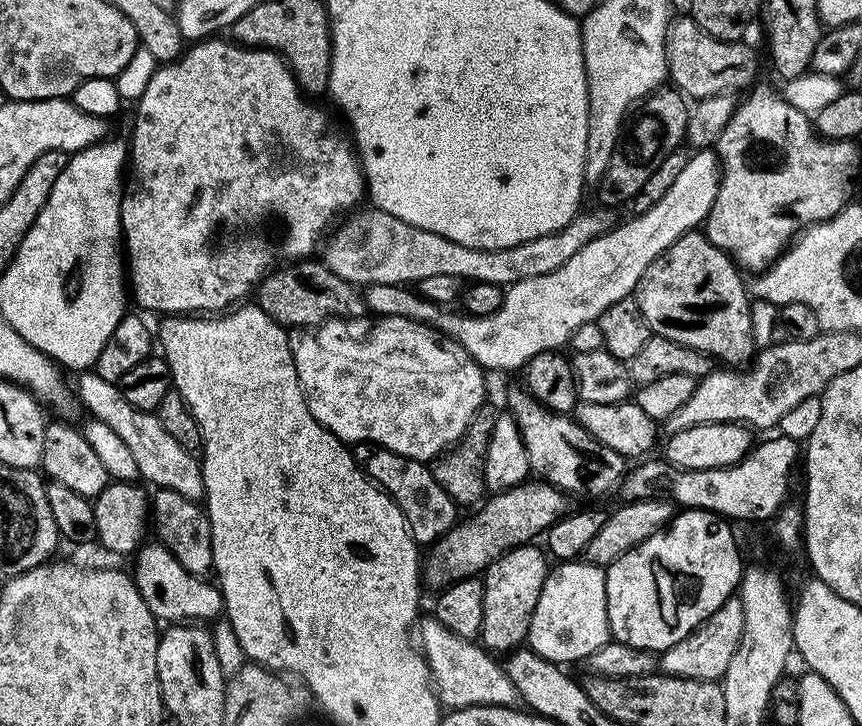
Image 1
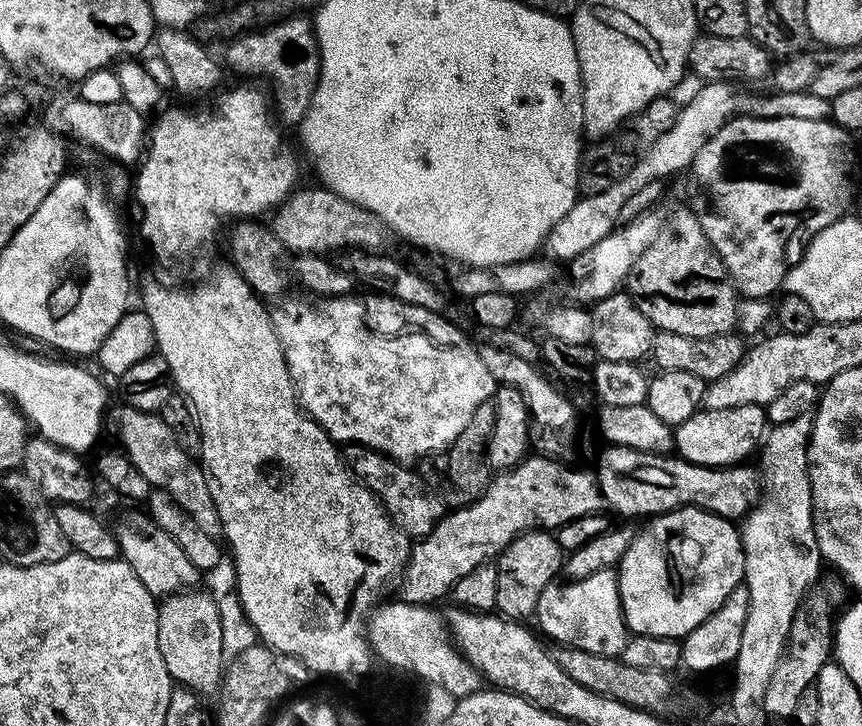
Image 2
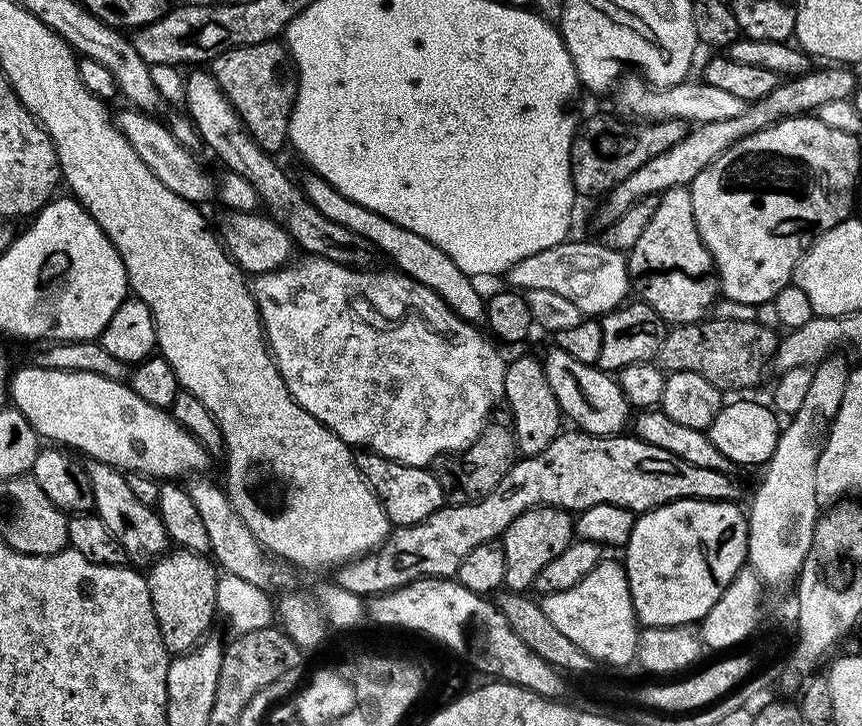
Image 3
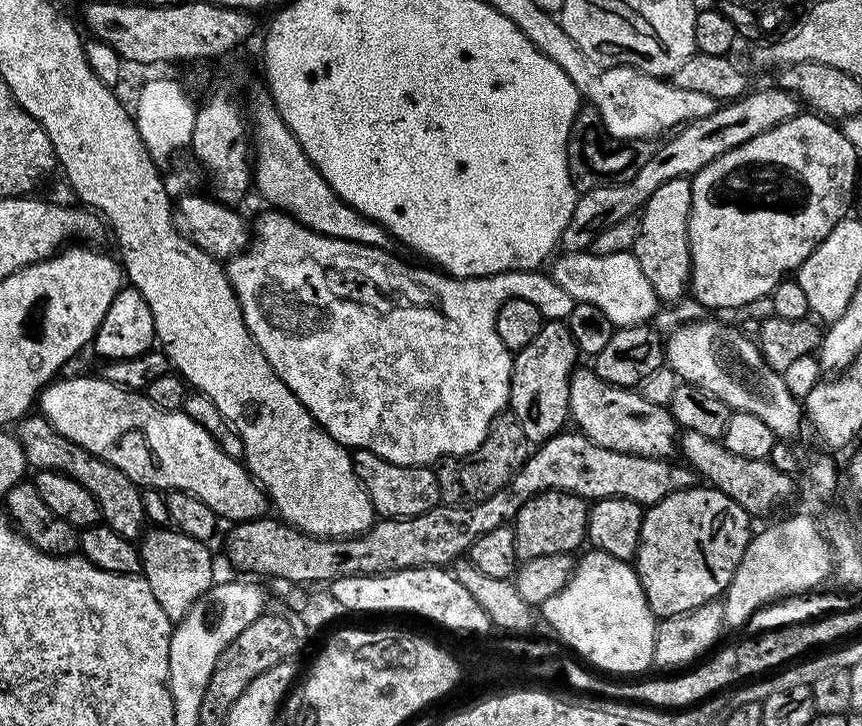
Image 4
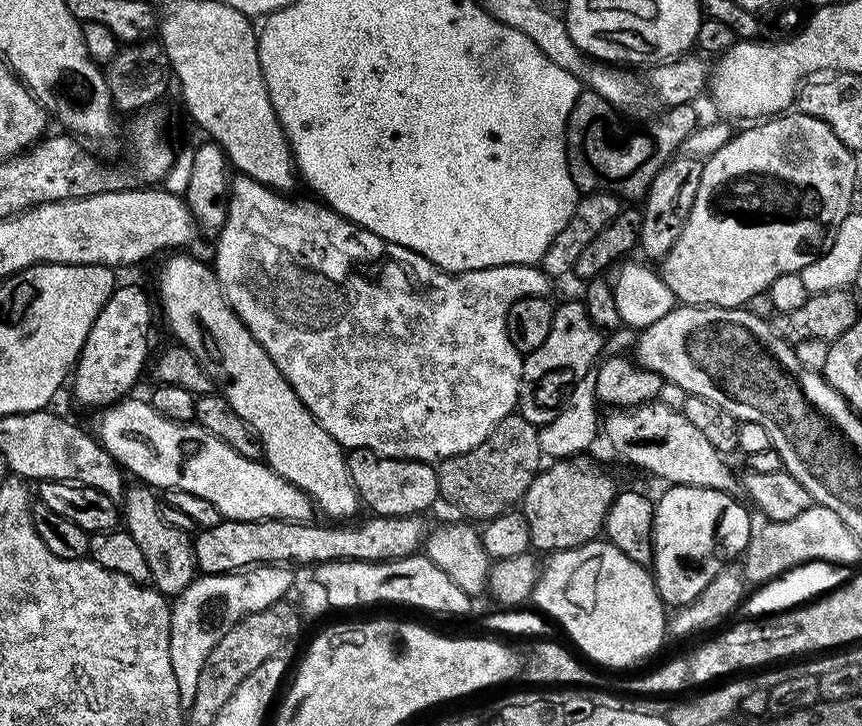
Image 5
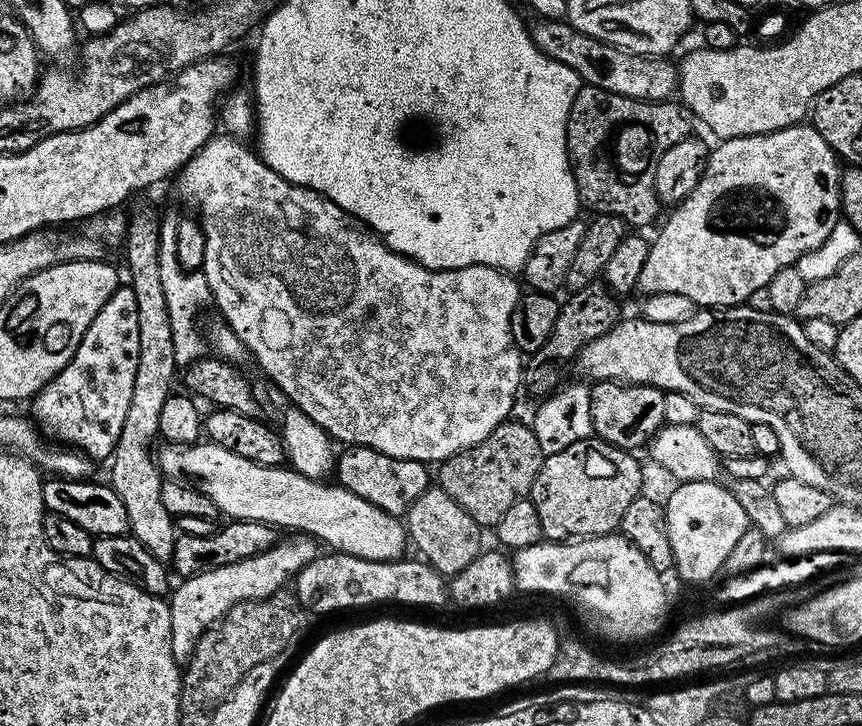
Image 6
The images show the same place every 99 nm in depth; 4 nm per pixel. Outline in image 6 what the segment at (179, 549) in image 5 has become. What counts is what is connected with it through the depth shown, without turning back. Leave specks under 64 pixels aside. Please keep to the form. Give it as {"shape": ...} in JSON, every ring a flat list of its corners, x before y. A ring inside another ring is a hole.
{"shape":[[136,198,131,201,130,209,132,208,132,220,127,221,126,224,126,241,128,240,128,276,130,279,130,287,134,290,134,298,138,298,138,371,134,373,134,395,130,398,130,410,126,413,126,422,122,422,122,434,118,438,115,448,112,449,110,463,107,465,108,477,107,483,114,490,114,494,118,494,118,498,122,498,122,506,126,506,126,518,128,519,128,532,137,540,142,542,142,546,146,546,146,550,150,550,150,554,154,554,154,558,168,562,171,561,174,554,174,542,177,538,175,519,166,510,166,505,162,503,162,486,165,482,165,475,160,471,160,466,157,457,154,455,154,448,152,452,152,443,157,443,160,431,158,430,158,413,162,411,162,405,165,404,166,398,173,395,174,388,172,383,177,383,178,380,178,365,174,358,174,329,170,326,170,314,166,310,166,294,162,290,162,270,160,269,160,220,156,212,147,204,146,201,140,200,144,198]]}

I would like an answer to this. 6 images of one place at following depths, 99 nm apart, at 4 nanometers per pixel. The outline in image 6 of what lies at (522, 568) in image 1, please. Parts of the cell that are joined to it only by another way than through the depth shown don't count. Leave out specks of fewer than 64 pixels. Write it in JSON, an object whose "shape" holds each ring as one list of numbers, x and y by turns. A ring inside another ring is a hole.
{"shape":[[591,438,574,442,558,454,544,457,538,470,538,478,534,478,534,486,530,499,538,506,538,518,542,521,542,534,548,542,571,542,588,540,591,536,606,536,615,533,622,522,622,514,634,502,642,486,641,461,636,461,631,451,616,448,599,438]]}

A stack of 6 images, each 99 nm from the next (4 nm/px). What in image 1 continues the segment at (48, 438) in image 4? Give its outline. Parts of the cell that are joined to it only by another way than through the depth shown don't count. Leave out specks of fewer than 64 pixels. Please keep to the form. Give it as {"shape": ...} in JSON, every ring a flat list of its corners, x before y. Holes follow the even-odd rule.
{"shape":[[159,542,145,543,135,553,136,572,134,579,138,594,142,594,142,602,155,616,157,621,167,622,169,625,182,624,185,622,208,622,218,617,224,611,224,596,220,593,215,583,207,584,209,581,202,576,190,574,170,550,166,550],[168,620,168,621,164,621]]}

